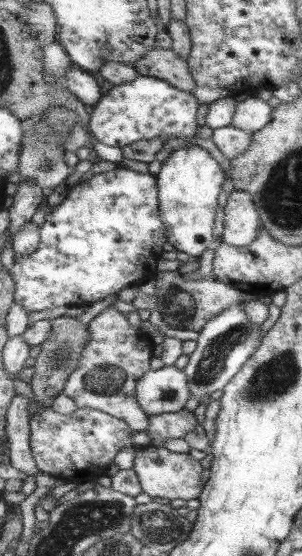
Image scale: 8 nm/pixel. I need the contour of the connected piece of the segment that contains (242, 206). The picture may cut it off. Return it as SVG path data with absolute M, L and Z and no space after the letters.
M234 189L229 194L223 212L223 241L229 245L245 247L256 240L263 225L252 193Z

